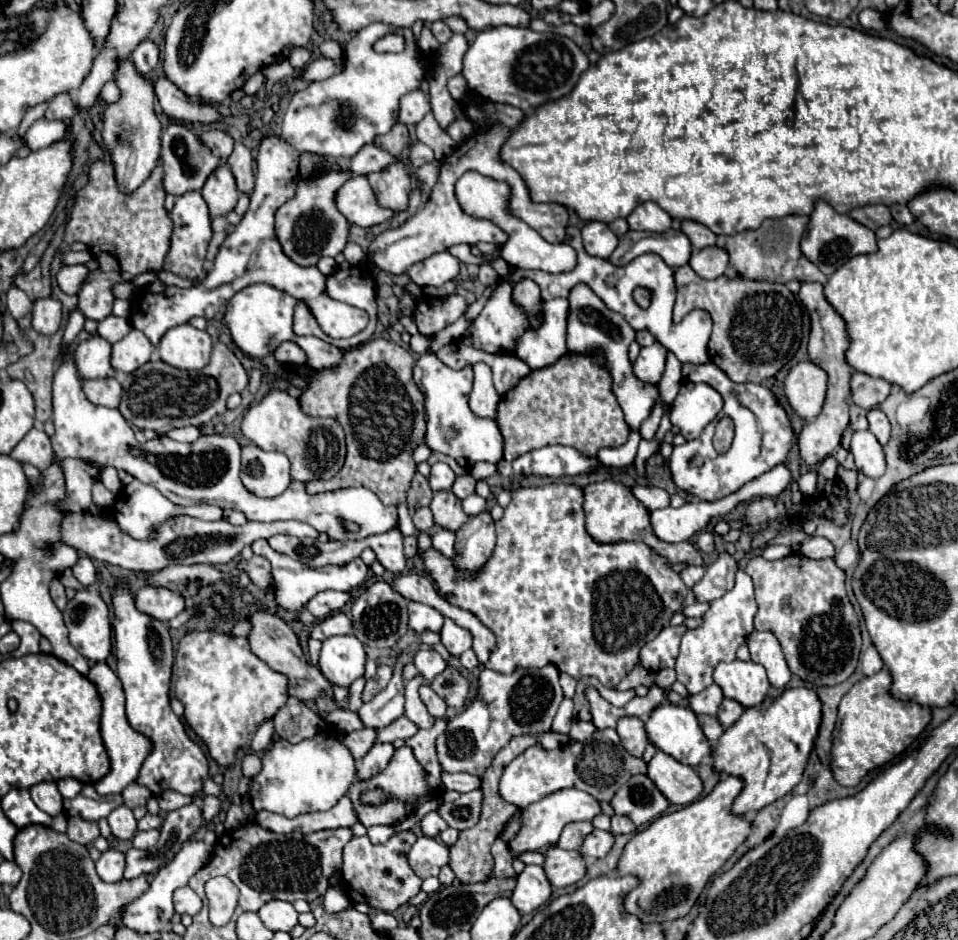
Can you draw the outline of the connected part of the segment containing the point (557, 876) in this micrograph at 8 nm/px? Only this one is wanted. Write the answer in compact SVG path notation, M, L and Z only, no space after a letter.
M553 846L545 852L543 870L553 888L565 888L585 876L585 862L577 850L569 852Z

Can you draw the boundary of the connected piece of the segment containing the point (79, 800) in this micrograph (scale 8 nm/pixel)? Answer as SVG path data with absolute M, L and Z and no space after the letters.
M83 786L79 796L73 800L63 800L63 808L67 816L91 820L91 822L97 822L99 818L107 818L111 810L115 810L119 804L121 804L121 796L111 796L111 798L97 796L93 794L93 786Z

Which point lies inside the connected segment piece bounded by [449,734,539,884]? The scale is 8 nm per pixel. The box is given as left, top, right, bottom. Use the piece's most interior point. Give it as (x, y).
(470, 859)

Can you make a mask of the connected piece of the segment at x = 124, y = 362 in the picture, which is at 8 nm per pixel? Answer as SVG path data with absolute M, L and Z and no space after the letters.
M131 330L129 336L125 336L123 340L113 344L113 368L117 372L133 372L139 366L143 366L145 362L149 362L151 354L153 354L155 346L149 342L149 338L145 338L145 334L141 334L141 330Z

